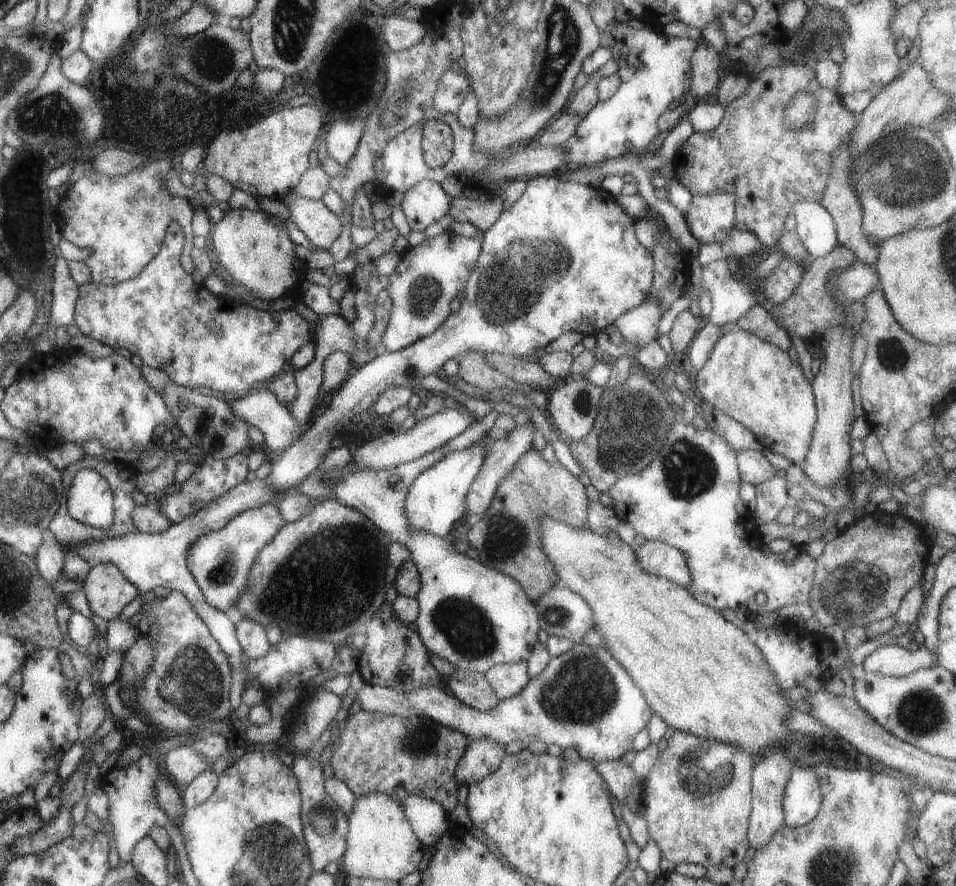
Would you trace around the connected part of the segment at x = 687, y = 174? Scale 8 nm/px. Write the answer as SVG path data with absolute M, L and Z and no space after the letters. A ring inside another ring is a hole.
M787 63L776 67L765 67L760 75L748 84L747 90L739 98L732 100L717 123L709 132L693 131L674 154L672 161L673 178L686 188L692 196L717 191L733 197L734 221L736 229L750 232L763 246L773 246L783 228L787 213L796 202L821 200L827 183L832 154L850 136L856 124L852 115L840 103L839 94L833 89L821 86L815 78L813 69L805 63ZM797 90L813 94L817 99L815 118L807 129L789 132L783 127L782 112L785 103Z

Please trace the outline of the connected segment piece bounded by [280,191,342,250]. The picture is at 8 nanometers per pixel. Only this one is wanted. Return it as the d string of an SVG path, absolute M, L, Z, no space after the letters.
M289 191L280 201L288 208L293 227L299 229L314 248L327 250L342 230L340 216L331 213L321 199L304 199Z

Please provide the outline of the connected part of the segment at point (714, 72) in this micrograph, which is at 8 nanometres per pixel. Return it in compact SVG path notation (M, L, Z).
M702 36L697 42L689 60L688 92L695 97L696 102L702 102L713 94L720 82L721 54L705 43Z

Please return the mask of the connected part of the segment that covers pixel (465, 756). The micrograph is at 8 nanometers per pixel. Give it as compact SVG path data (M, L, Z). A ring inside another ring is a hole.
M486 738L469 741L454 768L453 780L459 784L474 785L491 774L505 756L504 745Z

